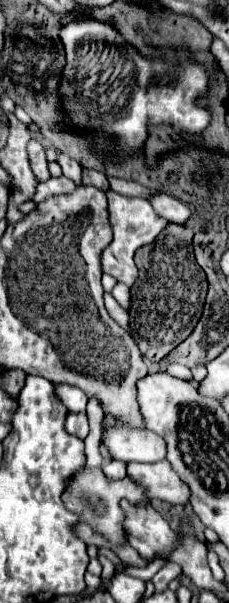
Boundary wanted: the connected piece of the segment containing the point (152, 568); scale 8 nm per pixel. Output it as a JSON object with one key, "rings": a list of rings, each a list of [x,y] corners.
{"rings":[[[156,559],[150,562],[145,568],[138,568],[131,565],[123,566],[122,571],[125,574],[139,578],[145,582],[151,578],[168,562],[166,559]]]}

